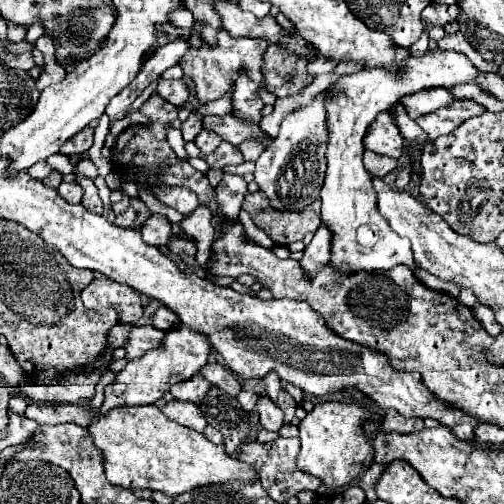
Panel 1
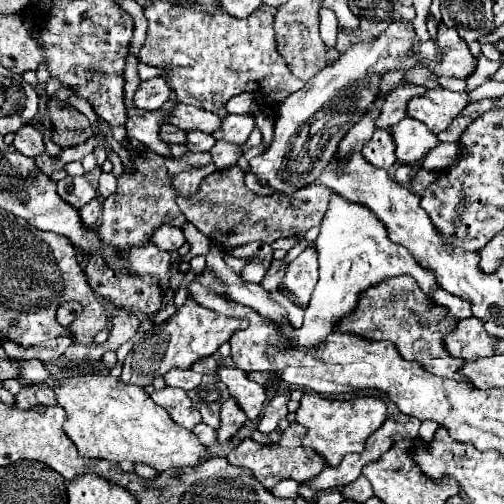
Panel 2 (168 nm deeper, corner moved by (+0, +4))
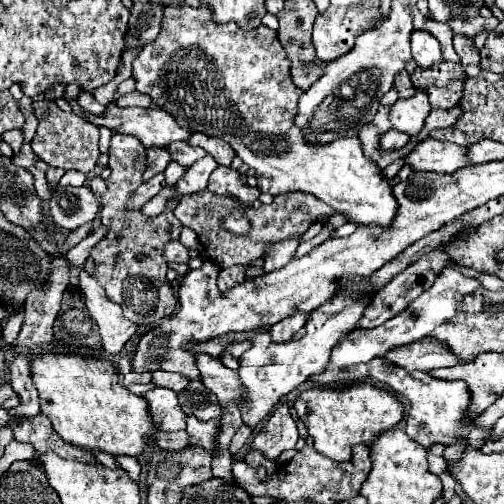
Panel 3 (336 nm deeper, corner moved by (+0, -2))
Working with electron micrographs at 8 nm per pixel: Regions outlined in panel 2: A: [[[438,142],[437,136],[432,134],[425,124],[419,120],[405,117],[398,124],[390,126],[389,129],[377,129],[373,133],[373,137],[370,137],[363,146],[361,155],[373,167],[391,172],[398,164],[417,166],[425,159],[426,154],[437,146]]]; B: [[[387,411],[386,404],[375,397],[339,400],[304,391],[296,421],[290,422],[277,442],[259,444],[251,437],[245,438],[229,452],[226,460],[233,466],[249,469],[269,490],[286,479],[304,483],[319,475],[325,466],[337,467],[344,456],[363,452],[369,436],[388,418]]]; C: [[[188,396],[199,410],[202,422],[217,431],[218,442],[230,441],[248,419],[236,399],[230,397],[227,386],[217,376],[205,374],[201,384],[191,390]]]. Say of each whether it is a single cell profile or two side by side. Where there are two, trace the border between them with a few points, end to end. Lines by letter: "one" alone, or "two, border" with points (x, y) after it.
A: two, border (388, 129), (394, 144), (394, 154), (399, 163)
B: two, border (295, 422), (305, 431), (301, 437), (301, 444), (305, 447), (310, 447), (326, 465)
C: two, border (229, 396), (220, 406), (218, 431)

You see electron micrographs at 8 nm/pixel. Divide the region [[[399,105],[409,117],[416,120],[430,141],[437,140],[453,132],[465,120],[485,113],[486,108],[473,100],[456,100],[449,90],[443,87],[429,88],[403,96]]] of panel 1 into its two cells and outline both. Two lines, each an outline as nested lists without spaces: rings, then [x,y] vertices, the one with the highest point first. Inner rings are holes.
[[[437,87],[403,96],[398,103],[403,106],[409,117],[417,121],[418,116],[428,115],[429,112],[436,111],[438,108],[444,108],[453,103],[455,99],[449,90]]]
[[[456,100],[444,108],[429,112],[428,115],[418,116],[417,124],[423,129],[430,141],[437,140],[453,132],[455,128],[461,126],[465,120],[474,118],[485,113],[486,108],[473,100]]]

